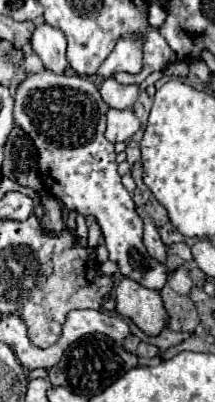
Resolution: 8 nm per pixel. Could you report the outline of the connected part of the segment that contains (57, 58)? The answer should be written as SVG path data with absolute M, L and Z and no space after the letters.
M44 23L44 25L36 27L30 43L32 43L34 53L42 59L46 69L50 69L54 73L66 73L66 69L68 69L66 37L62 35L62 31L54 29L54 27L46 27L46 23Z

